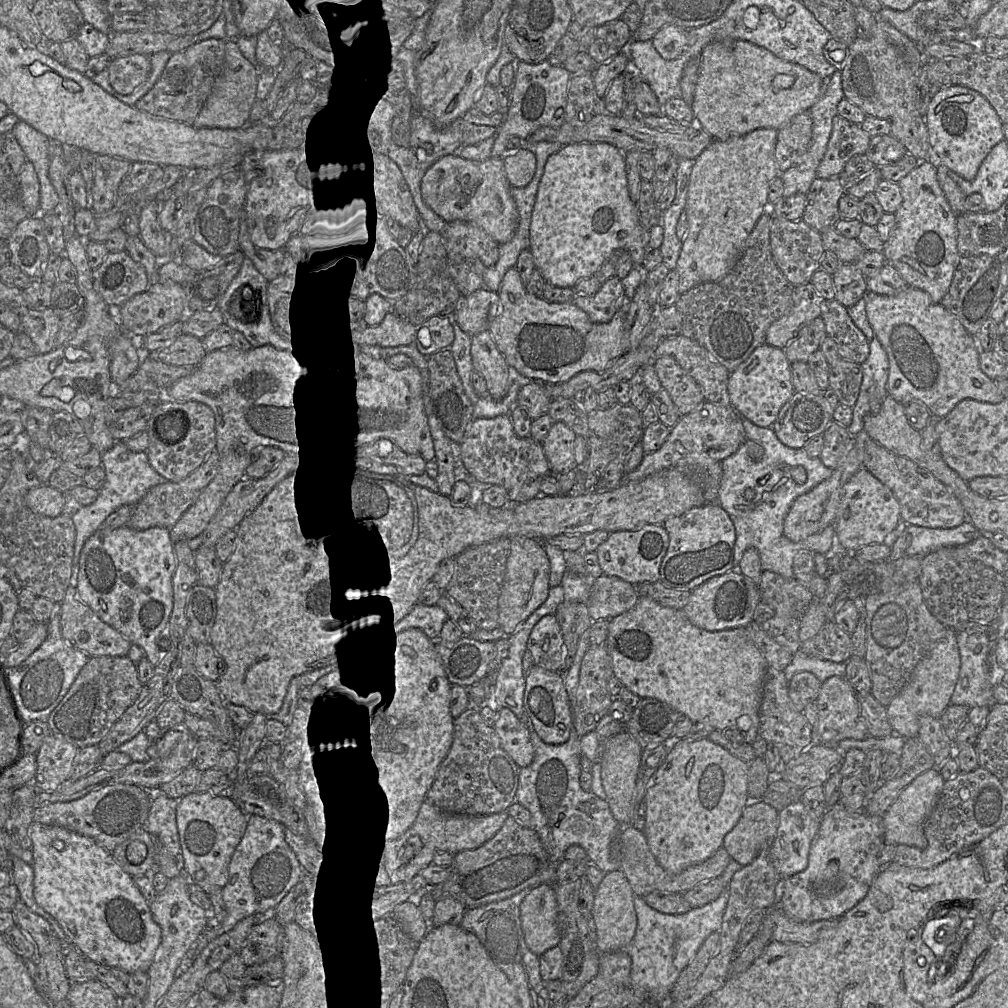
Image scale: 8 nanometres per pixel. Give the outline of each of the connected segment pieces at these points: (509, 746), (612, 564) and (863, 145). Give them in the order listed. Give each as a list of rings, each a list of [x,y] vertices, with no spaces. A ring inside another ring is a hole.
[[[501,708],[496,712],[493,728],[501,748],[519,768],[527,767],[532,763],[534,747],[529,732],[509,708]]]
[[[647,524],[637,530],[610,533],[596,554],[606,576],[616,577],[633,585],[660,581],[660,566],[669,546],[669,535],[664,524]]]
[[[837,114],[832,120],[826,152],[816,170],[817,178],[839,177],[850,158],[866,153],[870,139],[860,125]]]

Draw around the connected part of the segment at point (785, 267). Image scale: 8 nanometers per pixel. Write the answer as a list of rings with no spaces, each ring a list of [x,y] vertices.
[[[775,216],[772,218],[770,227],[770,245],[775,263],[793,286],[811,281],[814,272],[821,267],[821,259],[826,251],[821,233],[802,219],[789,221]]]

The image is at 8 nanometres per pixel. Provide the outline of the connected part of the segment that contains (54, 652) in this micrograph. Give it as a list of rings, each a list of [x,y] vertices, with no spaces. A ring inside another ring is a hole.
[[[54,602],[47,623],[47,636],[42,644],[23,662],[14,667],[6,667],[9,692],[23,720],[30,723],[36,720],[46,721],[51,711],[68,692],[81,669],[90,656],[76,648],[65,639],[60,630],[59,603]]]

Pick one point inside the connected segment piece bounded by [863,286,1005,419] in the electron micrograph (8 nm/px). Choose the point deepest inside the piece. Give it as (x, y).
(933, 359)

